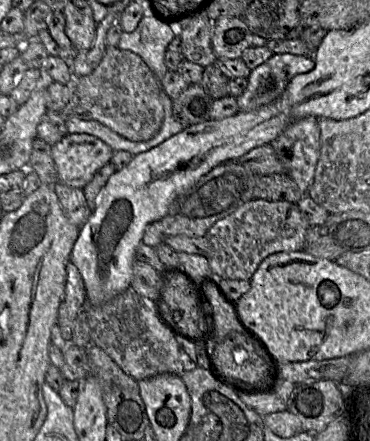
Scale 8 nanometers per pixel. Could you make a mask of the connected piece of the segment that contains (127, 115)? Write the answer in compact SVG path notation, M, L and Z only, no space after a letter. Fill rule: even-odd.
M107 47L100 64L91 74L75 78L70 101L60 114L65 121L96 120L127 140L145 142L157 135L162 126L164 109L161 103L161 84L140 56L118 47Z

